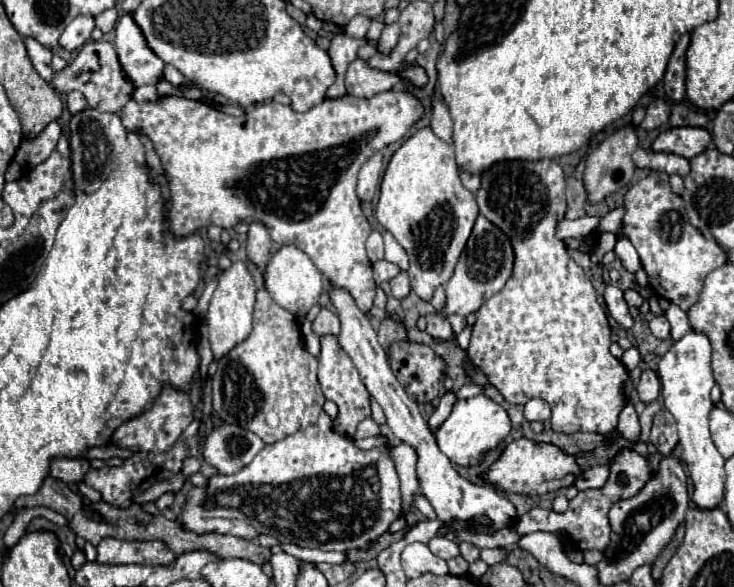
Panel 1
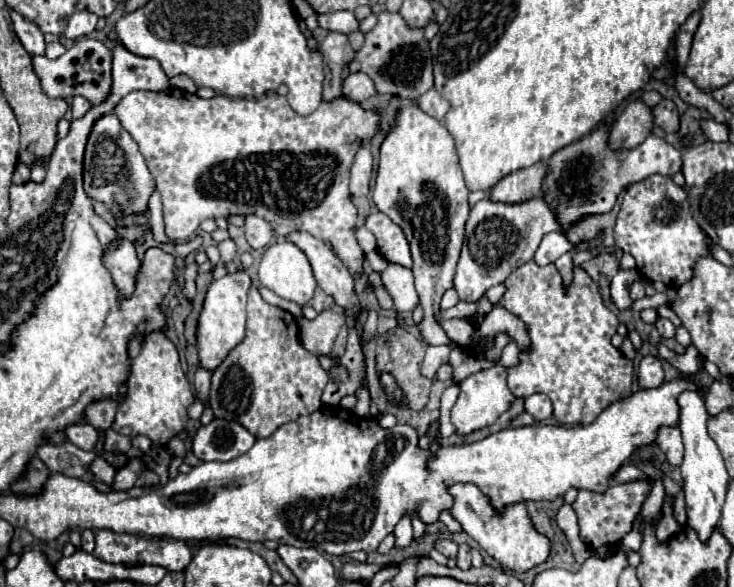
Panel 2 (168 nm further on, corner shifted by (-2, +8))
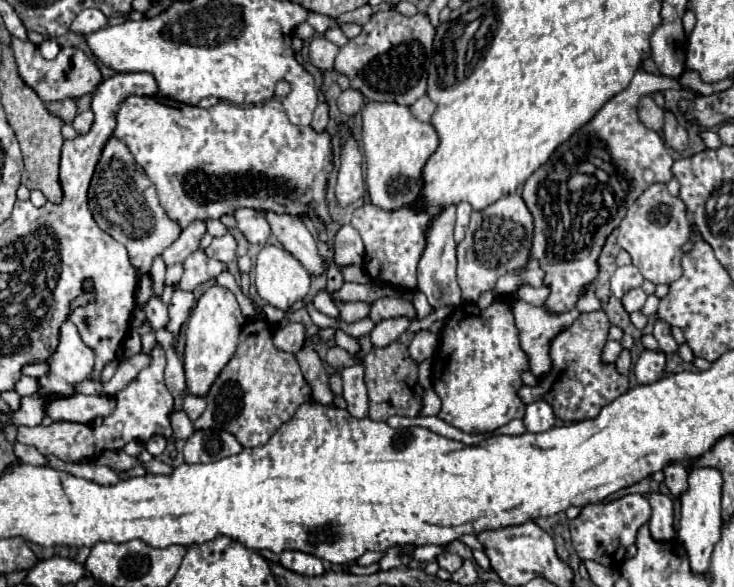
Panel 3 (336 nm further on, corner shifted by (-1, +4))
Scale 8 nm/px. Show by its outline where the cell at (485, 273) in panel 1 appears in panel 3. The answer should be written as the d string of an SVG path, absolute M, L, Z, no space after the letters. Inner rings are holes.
M513 192L495 204L473 212L465 240L457 246L457 280L463 290L465 302L475 302L481 292L493 290L499 276L523 268L529 258L533 236L531 212L523 204L523 198Z

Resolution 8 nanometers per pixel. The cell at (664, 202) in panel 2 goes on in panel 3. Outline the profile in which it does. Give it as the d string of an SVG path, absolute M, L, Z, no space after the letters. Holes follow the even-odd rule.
M653 184L651 188L647 188L647 192L643 192L639 200L627 210L627 216L623 218L623 224L617 232L617 244L631 254L633 266L641 270L645 280L653 284L671 284L681 276L681 244L689 240L691 224L685 204L681 202L681 198L671 196L665 184Z

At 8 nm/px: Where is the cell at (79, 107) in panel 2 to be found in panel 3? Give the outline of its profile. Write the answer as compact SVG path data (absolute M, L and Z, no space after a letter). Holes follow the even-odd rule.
M87 110L87 112L77 114L77 118L73 122L73 128L77 130L77 134L87 134L91 130L91 124L93 124L93 112Z

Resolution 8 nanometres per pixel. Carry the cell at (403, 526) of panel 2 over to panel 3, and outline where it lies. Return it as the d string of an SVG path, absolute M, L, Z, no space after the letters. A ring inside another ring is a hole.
M389 548L387 554L379 562L379 570L391 570L391 568L399 568L399 566L401 566L399 548Z

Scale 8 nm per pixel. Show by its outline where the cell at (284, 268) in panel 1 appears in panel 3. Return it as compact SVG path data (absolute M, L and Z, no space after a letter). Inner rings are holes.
M263 246L255 260L255 288L257 294L271 306L287 312L291 304L303 300L309 292L309 272L287 250L277 246Z

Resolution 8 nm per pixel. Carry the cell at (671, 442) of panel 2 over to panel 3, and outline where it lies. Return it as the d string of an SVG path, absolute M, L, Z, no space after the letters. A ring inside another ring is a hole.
M675 462L665 468L665 484L673 496L681 496L687 490L687 470L683 464Z

